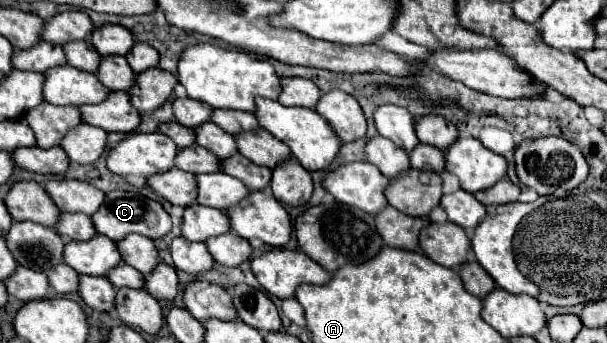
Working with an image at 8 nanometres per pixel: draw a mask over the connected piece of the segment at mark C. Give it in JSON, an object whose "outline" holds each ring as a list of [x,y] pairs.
{"outline":[[[110,191],[110,193],[106,193],[102,207],[94,215],[90,215],[90,219],[92,219],[94,229],[98,233],[110,237],[112,241],[118,241],[120,237],[124,237],[128,233],[138,233],[138,235],[144,235],[150,239],[158,239],[158,237],[164,237],[172,229],[172,219],[166,213],[166,209],[158,201],[152,201],[144,195],[140,195],[138,191]]]}

